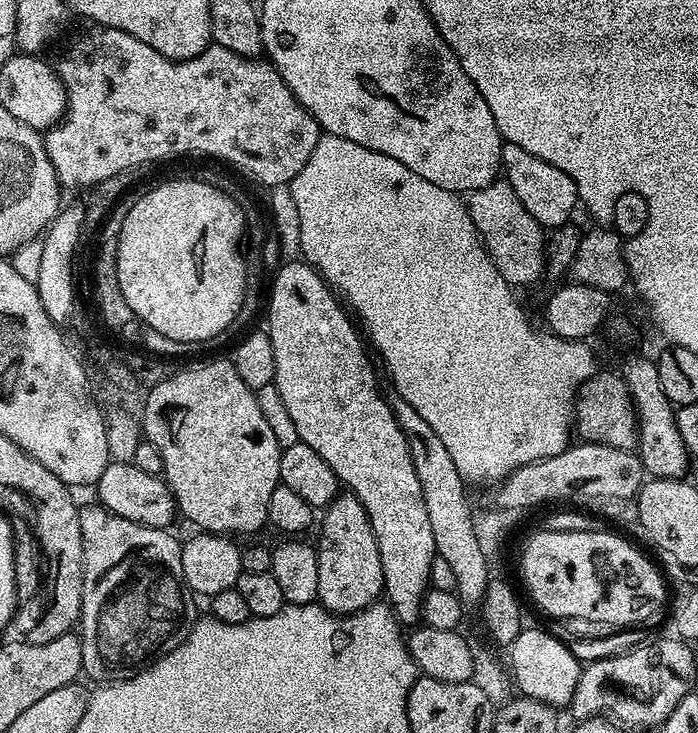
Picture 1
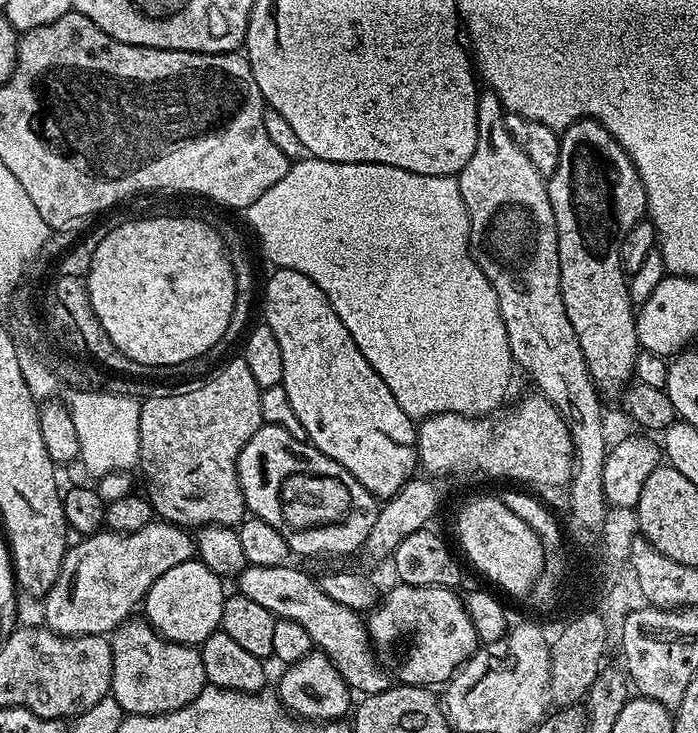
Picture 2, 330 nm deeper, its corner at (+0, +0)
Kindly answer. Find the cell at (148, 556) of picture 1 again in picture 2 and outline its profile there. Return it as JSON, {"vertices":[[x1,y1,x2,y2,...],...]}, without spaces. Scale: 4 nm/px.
{"vertices":[[129,618,125,620,123,624,118,625,115,632,111,633,110,639,112,641,112,691,110,694,120,703,122,710,126,714,134,716,157,716,158,714,166,714,179,708,185,708,187,704,194,702,194,698,198,698,200,691,206,687,206,670,202,666,199,647,190,644,173,644,172,641,161,636,159,632,154,631,147,620,143,618]]}

